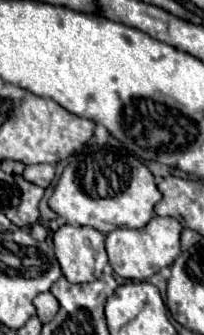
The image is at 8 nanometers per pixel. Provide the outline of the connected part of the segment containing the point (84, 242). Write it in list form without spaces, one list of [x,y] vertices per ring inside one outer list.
[[[63,225],[53,233],[55,257],[71,283],[97,281],[107,265],[105,235],[93,227]]]

